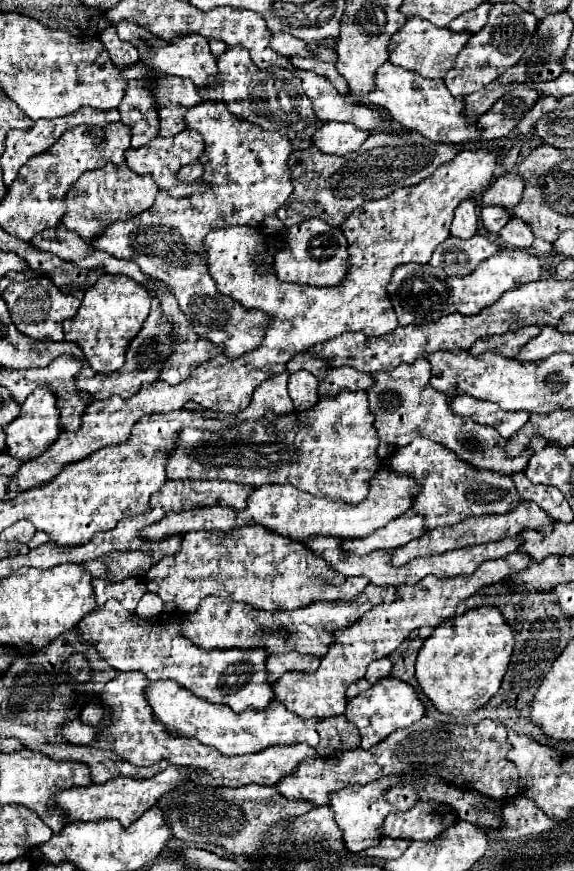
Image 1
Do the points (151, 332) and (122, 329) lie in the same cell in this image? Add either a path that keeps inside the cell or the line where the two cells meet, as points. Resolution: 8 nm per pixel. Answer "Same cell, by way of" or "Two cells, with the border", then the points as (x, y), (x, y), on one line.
Two cells, with the border (86, 364), (93, 369), (93, 372), (98, 373), (109, 373), (119, 370), (124, 364), (129, 344), (139, 334), (145, 320), (149, 317), (152, 298)

